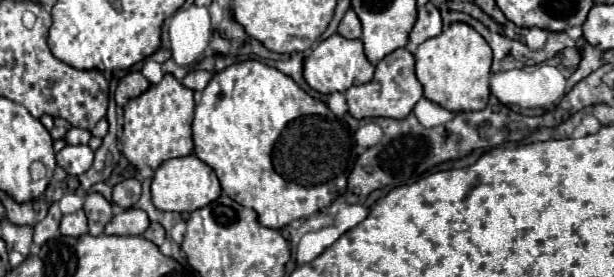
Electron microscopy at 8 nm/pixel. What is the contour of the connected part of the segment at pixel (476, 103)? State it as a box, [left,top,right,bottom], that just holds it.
[417,22,492,112]

